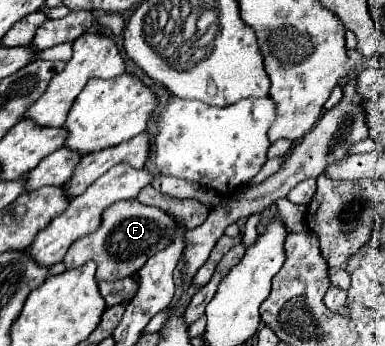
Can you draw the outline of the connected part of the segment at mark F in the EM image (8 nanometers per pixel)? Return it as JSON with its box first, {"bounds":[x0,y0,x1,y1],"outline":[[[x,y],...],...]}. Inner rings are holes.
{"bounds":[64,199,184,281],"outline":[[[138,199],[118,201],[102,215],[102,225],[96,233],[78,239],[64,257],[66,269],[84,265],[86,261],[96,261],[96,279],[98,281],[116,281],[122,277],[134,275],[142,265],[166,245],[170,245],[184,225],[168,211],[160,207],[142,205]]]}

